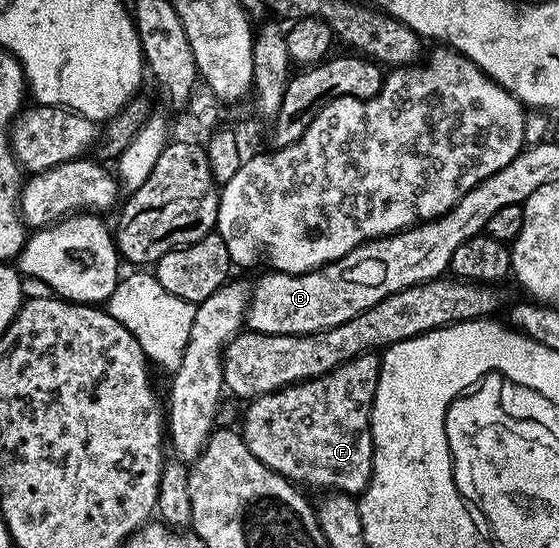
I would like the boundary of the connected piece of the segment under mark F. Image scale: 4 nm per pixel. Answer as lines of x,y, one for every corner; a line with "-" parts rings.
376,353
360,354
336,366
330,374
311,378
308,382
296,382
252,399
246,405
249,407
245,410
245,423
239,426
247,448
251,448
251,456
302,487
314,486
320,492
360,495
369,487
369,477
373,475
371,412
380,371
381,359

